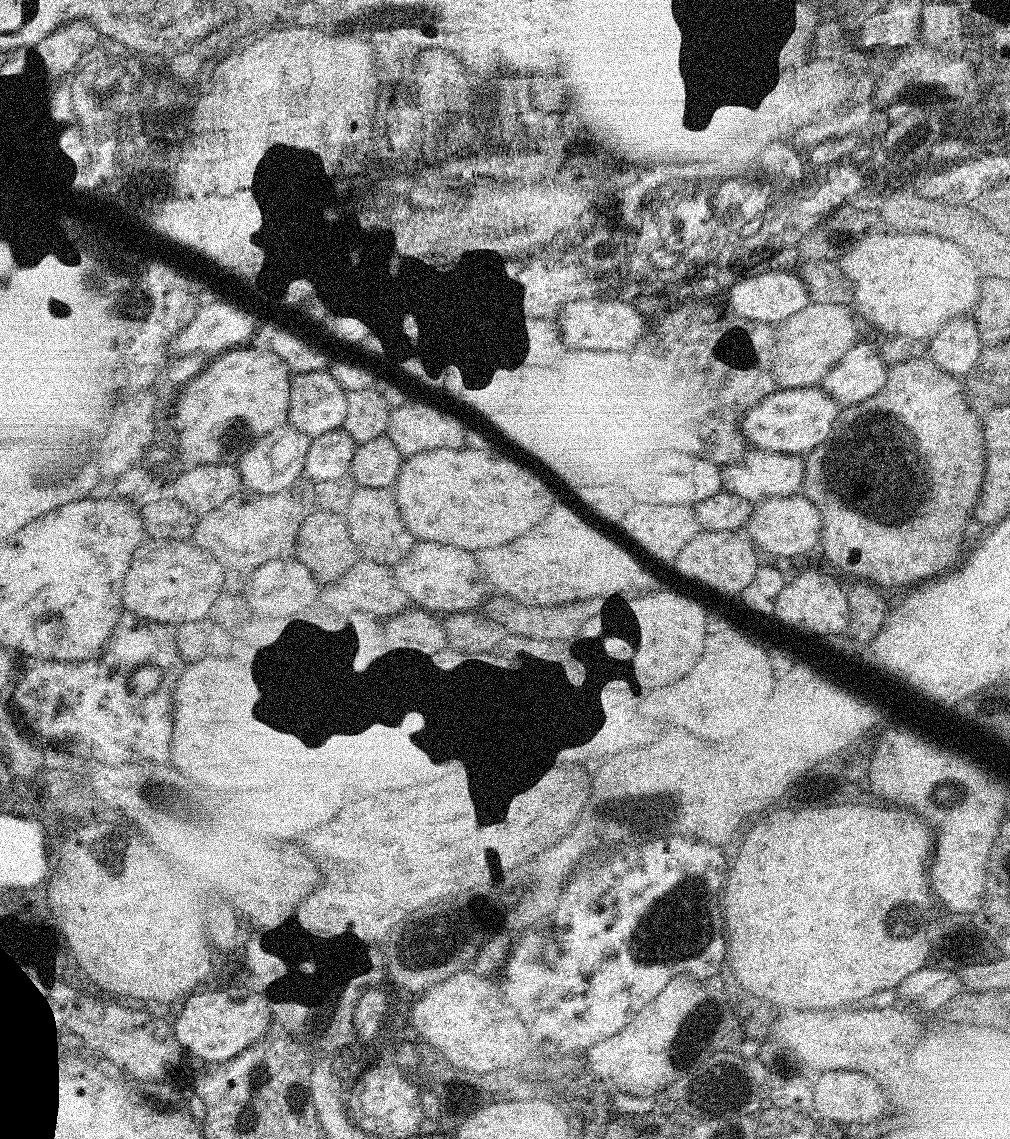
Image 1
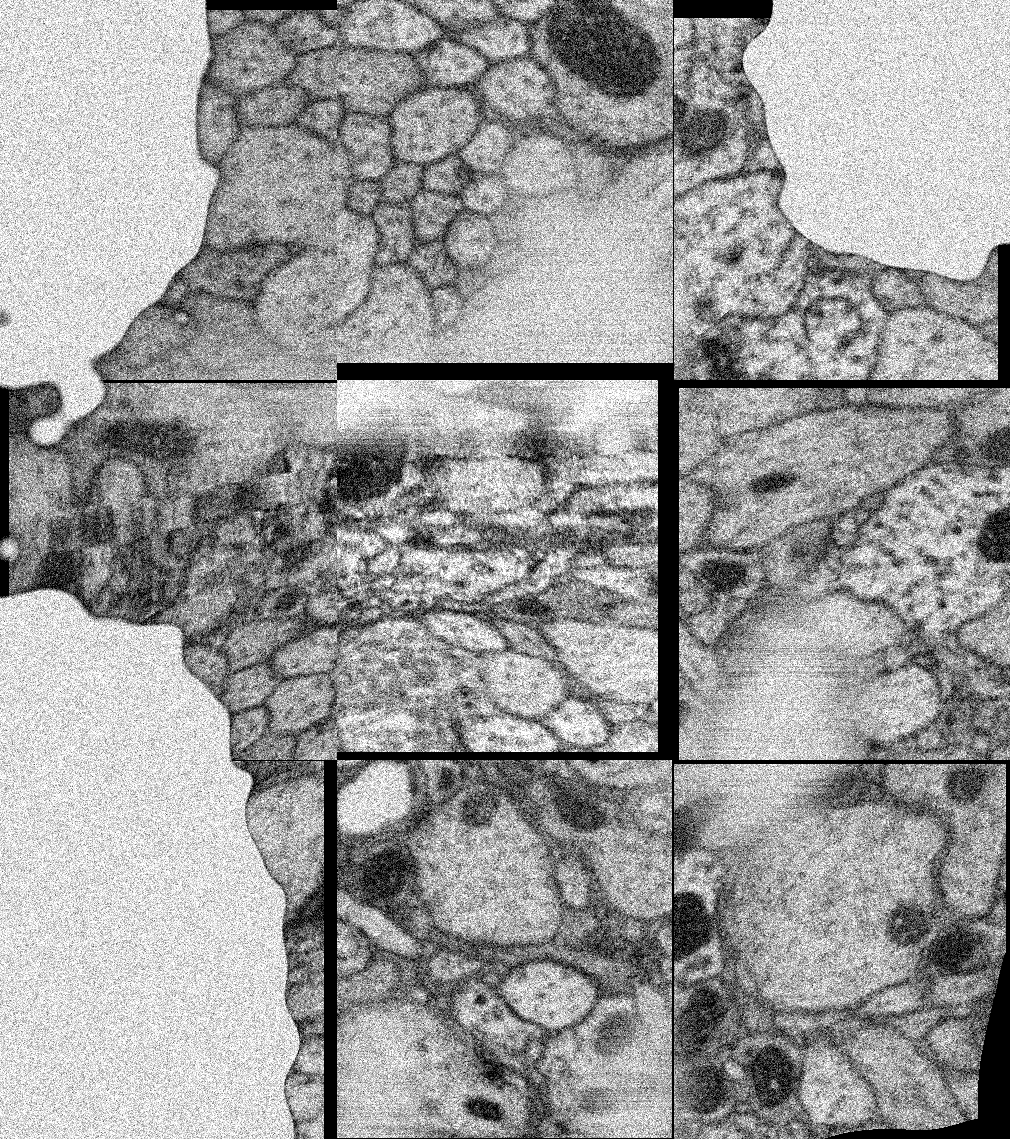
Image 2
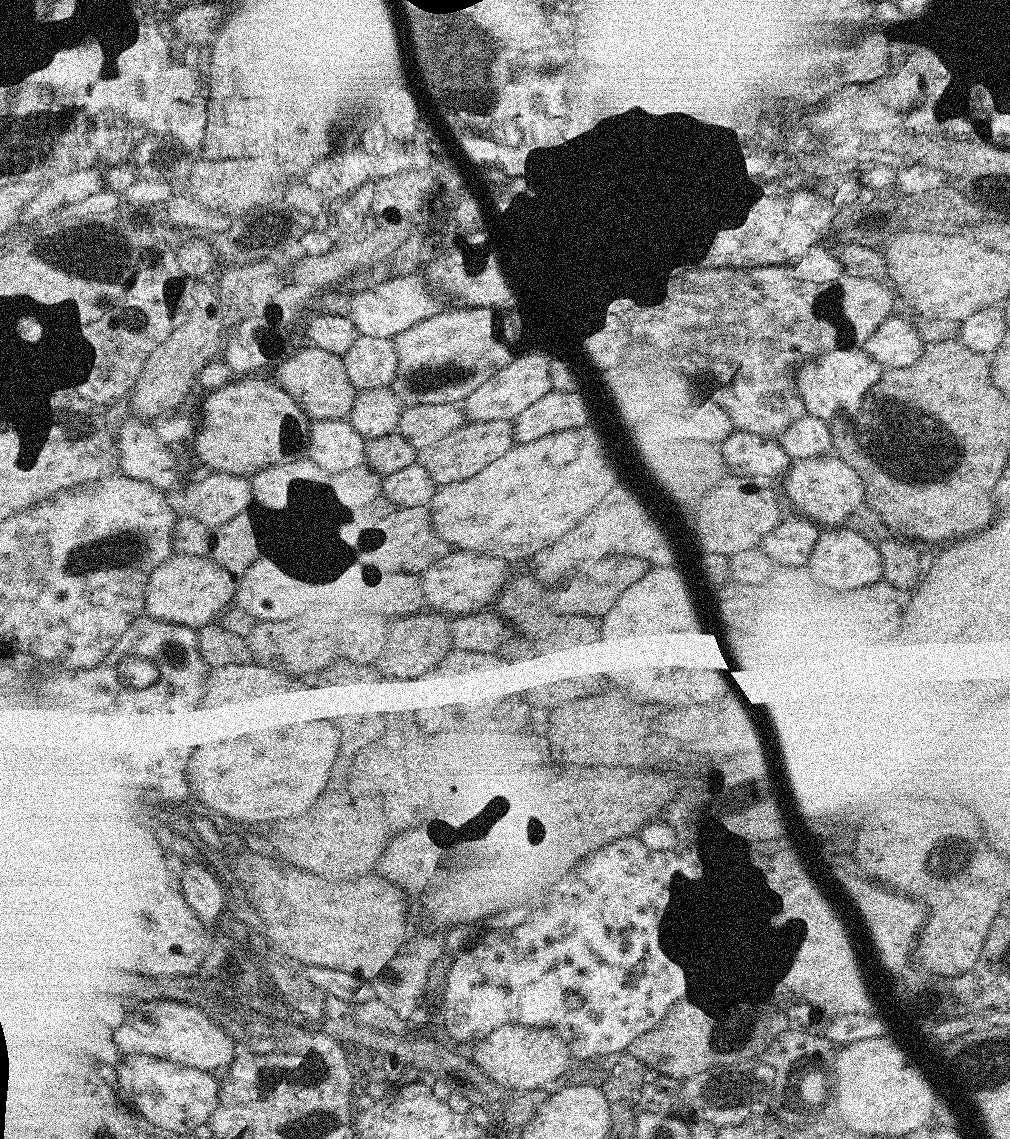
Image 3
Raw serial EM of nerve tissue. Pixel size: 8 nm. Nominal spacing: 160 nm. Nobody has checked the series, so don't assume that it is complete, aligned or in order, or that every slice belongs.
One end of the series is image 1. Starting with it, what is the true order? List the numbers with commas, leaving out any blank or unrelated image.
1, 2, 3

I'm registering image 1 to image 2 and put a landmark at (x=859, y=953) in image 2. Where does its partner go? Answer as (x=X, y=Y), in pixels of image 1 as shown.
(x=861, y=949)

